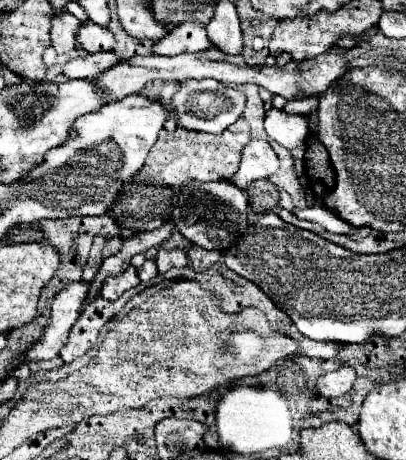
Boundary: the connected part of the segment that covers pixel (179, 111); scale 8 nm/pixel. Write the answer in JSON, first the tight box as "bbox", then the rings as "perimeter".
{"bbox":[172,80,246,134],"perimeter":[[[190,80],[190,82],[182,84],[180,92],[174,94],[172,102],[176,104],[176,118],[178,118],[180,126],[190,128],[190,130],[204,130],[204,132],[220,134],[242,116],[246,96],[238,88],[232,88],[232,86],[222,86],[222,84],[210,82],[204,88],[202,82]]]}

